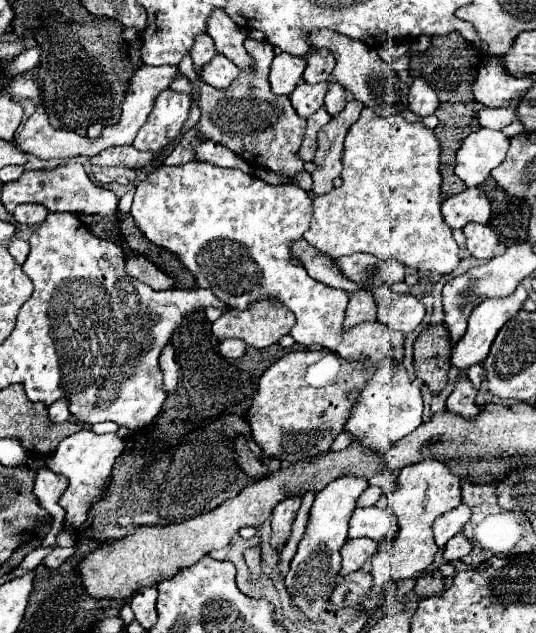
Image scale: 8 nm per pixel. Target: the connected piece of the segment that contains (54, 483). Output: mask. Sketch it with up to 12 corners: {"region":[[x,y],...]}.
{"region":[[50,468],[36,470],[34,494],[54,518],[42,546],[56,542],[64,508],[58,504],[68,480]]}

